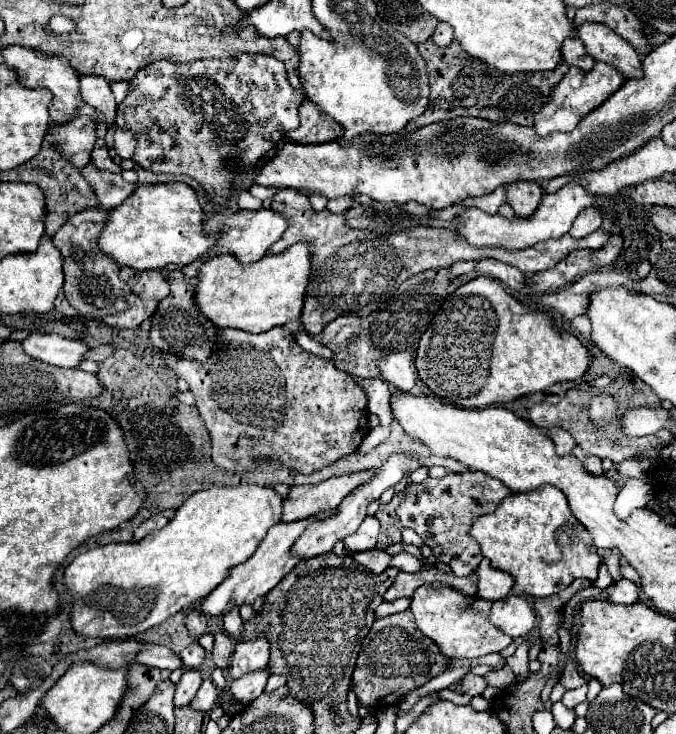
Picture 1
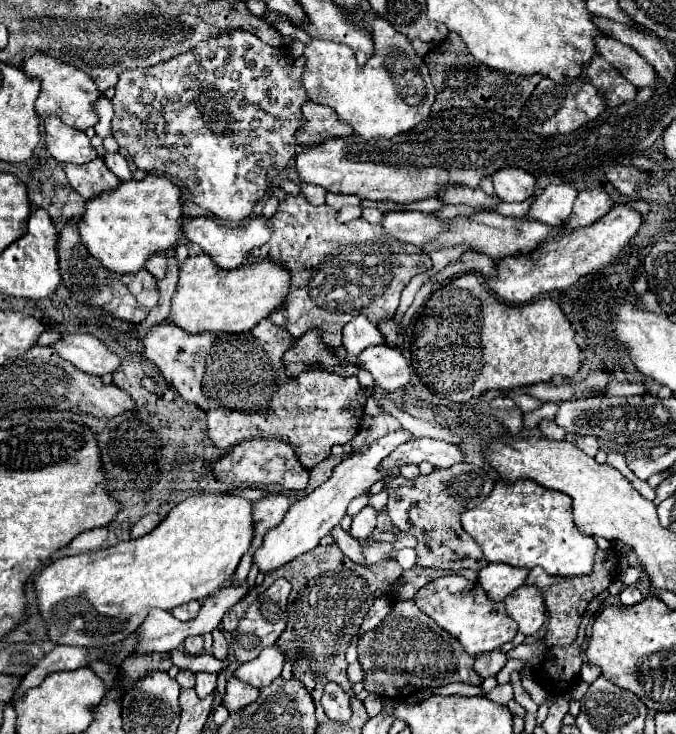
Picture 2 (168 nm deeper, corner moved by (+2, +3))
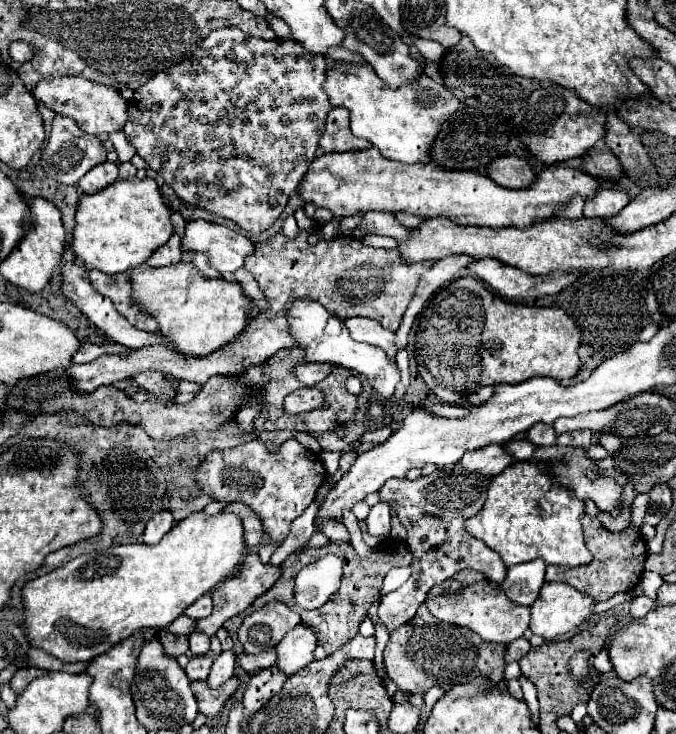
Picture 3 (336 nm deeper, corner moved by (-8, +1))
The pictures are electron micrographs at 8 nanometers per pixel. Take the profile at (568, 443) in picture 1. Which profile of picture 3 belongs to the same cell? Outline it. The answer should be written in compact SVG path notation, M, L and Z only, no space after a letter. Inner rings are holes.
M532 426L530 430L526 430L526 440L532 442L534 446L552 446L556 444L556 434L552 426Z

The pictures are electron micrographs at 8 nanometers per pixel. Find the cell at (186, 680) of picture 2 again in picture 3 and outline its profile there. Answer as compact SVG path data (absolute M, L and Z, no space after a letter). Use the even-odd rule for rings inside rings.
M204 654L204 656L192 656L184 670L190 680L206 680L210 666L212 666L212 656Z

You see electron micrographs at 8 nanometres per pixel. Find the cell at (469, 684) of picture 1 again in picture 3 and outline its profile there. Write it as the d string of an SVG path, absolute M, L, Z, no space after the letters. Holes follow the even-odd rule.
M518 638L518 640L510 642L510 644L508 644L508 650L506 650L506 662L522 660L522 658L528 654L530 648L532 648L532 646L530 646L530 642L528 642L526 638Z

